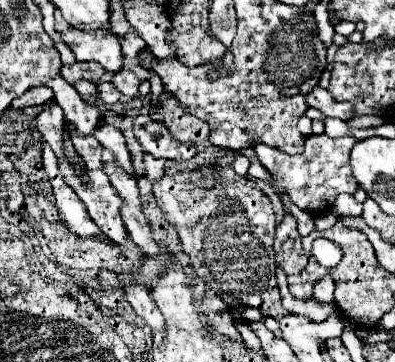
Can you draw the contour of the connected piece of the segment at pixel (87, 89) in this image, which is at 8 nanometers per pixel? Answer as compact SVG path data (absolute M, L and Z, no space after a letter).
M78 82L74 88L78 90L78 94L80 94L86 102L98 106L98 104L96 104L96 84L90 84L90 82Z

